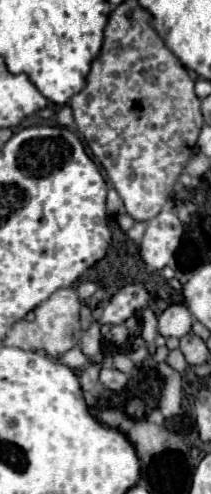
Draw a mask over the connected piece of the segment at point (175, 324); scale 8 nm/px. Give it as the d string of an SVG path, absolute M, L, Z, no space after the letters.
M173 304L159 316L159 334L165 338L169 336L181 338L187 332L191 332L191 324L193 324L191 310L185 304Z

